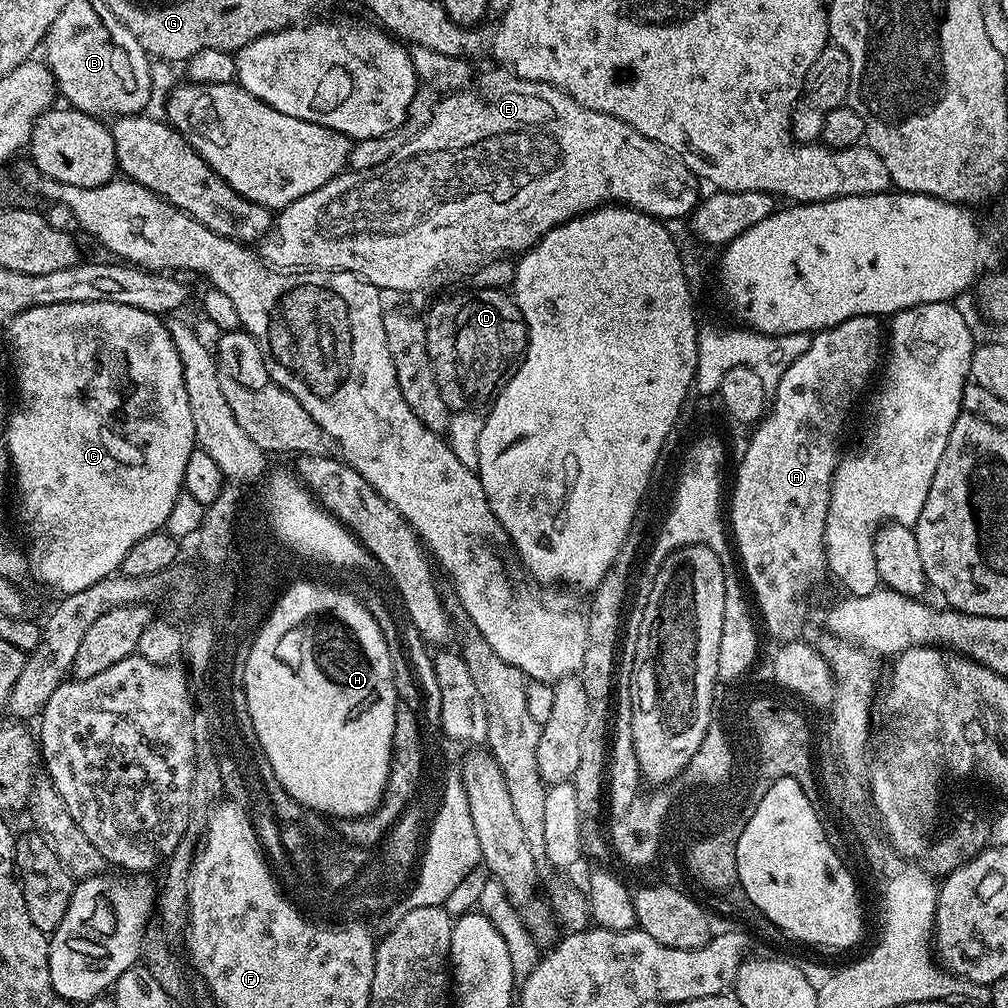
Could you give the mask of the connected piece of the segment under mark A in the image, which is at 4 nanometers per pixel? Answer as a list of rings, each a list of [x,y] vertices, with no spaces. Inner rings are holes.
[[[855,316],[846,318],[846,322],[838,322],[838,326],[833,328],[823,328],[812,336],[810,346],[806,346],[806,352],[799,355],[798,359],[790,362],[786,366],[786,374],[778,382],[774,390],[774,395],[770,400],[770,407],[766,415],[751,429],[752,437],[748,440],[748,445],[744,448],[744,457],[740,460],[740,465],[736,468],[736,485],[732,488],[732,520],[730,516],[730,536],[734,541],[735,551],[738,553],[738,560],[744,563],[742,572],[748,575],[748,580],[752,583],[752,592],[756,595],[756,600],[760,603],[760,612],[764,615],[764,624],[777,636],[777,641],[787,642],[795,640],[801,635],[804,623],[808,620],[808,608],[804,605],[804,600],[800,595],[807,590],[811,584],[819,582],[826,576],[828,558],[824,549],[824,531],[826,530],[826,510],[830,502],[830,490],[832,489],[832,475],[836,465],[840,463],[842,449],[840,449],[840,435],[844,432],[844,423],[848,420],[848,411],[852,408],[852,403],[860,396],[860,391],[868,384],[868,379],[877,371],[882,360],[882,332],[880,336],[881,321],[874,316]]]

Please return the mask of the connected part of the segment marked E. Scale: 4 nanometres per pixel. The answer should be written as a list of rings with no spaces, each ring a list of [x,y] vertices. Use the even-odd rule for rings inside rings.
[[[500,66],[493,69],[493,72],[484,72],[481,76],[479,73],[468,87],[457,92],[449,92],[443,98],[437,99],[436,109],[428,125],[417,136],[405,140],[401,148],[394,150],[394,154],[386,158],[386,162],[361,172],[345,170],[330,182],[326,182],[326,186],[318,186],[318,190],[279,209],[275,213],[272,227],[269,228],[263,240],[259,241],[260,259],[277,270],[352,272],[385,293],[416,292],[419,288],[434,283],[435,280],[448,280],[451,276],[460,276],[468,271],[471,273],[493,258],[512,254],[508,252],[523,253],[533,244],[538,243],[556,225],[564,224],[567,220],[581,216],[584,212],[591,212],[592,209],[607,205],[609,202],[636,208],[639,212],[655,216],[657,220],[665,222],[673,222],[672,220],[678,219],[679,216],[687,217],[696,207],[702,196],[701,185],[694,173],[667,148],[638,134],[634,126],[610,114],[602,114],[598,110],[590,110],[582,106],[561,88],[556,88],[552,84],[543,84],[540,81],[527,80]]]

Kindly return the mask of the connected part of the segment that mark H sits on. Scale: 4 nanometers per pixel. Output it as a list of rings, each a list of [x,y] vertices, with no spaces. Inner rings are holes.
[[[287,585],[273,606],[268,620],[268,628],[263,628],[260,640],[252,647],[252,660],[246,662],[246,696],[242,700],[247,708],[246,720],[264,751],[267,767],[273,767],[278,778],[284,780],[287,788],[292,788],[302,802],[316,804],[318,810],[364,812],[370,810],[375,796],[380,796],[380,784],[392,768],[392,652],[388,649],[385,629],[368,611],[363,599],[351,596],[348,590],[338,594],[325,594],[324,588],[294,588]]]

